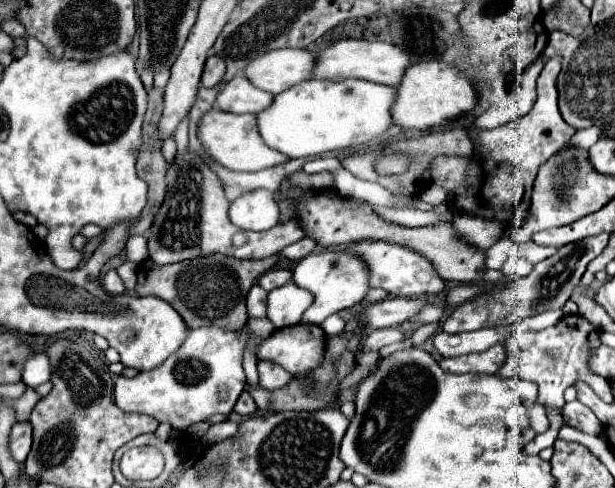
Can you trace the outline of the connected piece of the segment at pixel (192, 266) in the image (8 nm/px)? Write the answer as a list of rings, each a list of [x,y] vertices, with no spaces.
[[[209,255],[173,265],[155,265],[151,259],[139,263],[137,269],[137,295],[155,295],[171,303],[177,313],[187,321],[189,329],[203,325],[219,325],[221,329],[241,329],[247,323],[245,297],[257,279],[269,271],[279,257],[267,257],[259,261],[239,261],[225,255]]]

